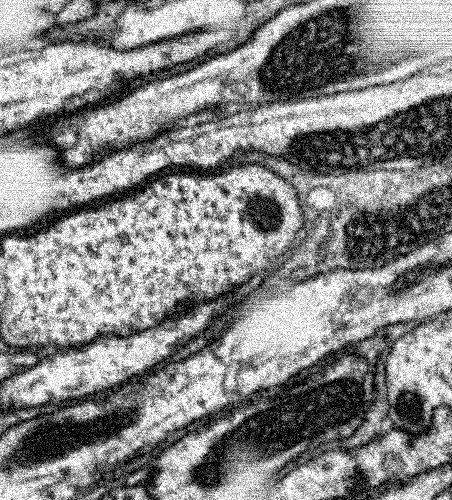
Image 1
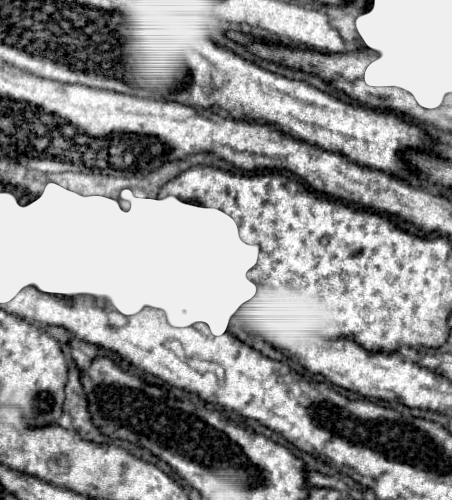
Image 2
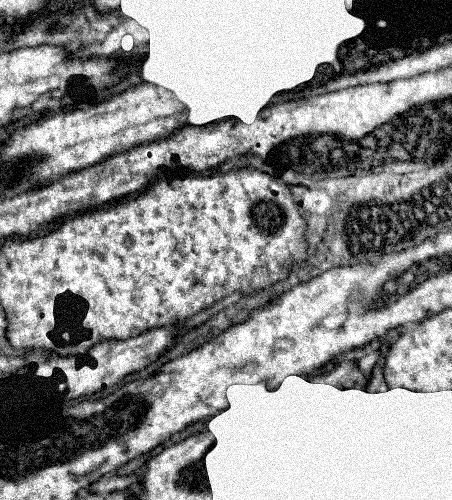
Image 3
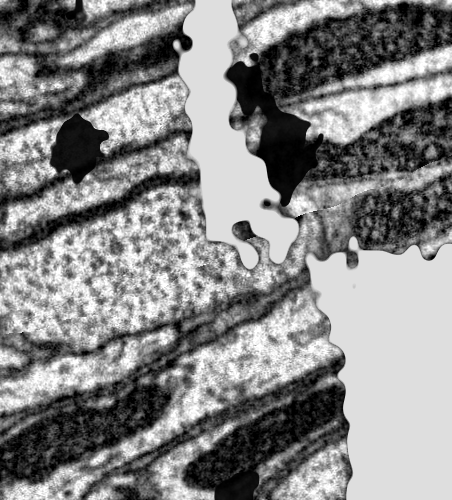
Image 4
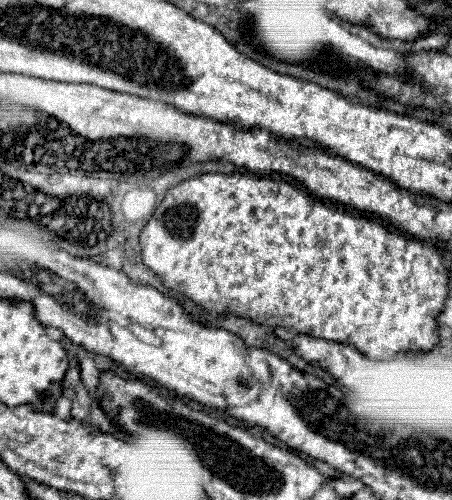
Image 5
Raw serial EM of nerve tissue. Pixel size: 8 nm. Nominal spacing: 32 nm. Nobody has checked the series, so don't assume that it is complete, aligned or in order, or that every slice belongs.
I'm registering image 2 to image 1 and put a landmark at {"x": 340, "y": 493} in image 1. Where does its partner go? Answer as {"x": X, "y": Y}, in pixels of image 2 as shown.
{"x": 111, "y": 493}

